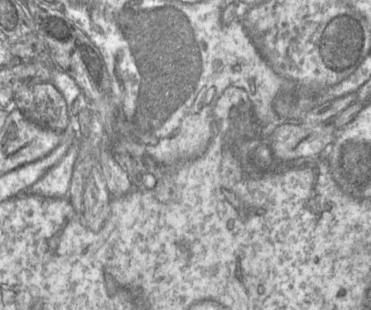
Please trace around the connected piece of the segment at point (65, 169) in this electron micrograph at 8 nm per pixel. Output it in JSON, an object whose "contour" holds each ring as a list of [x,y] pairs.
{"contour":[[[74,141],[62,159],[23,193],[45,198],[66,198],[69,193],[73,168],[79,153],[79,142]]]}

